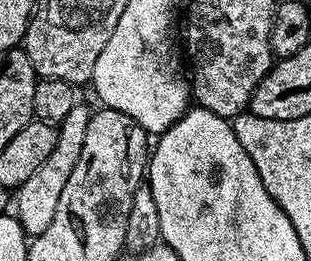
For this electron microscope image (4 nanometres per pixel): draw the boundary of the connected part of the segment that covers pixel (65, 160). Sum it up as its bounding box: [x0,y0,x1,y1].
[16,103,91,239]

